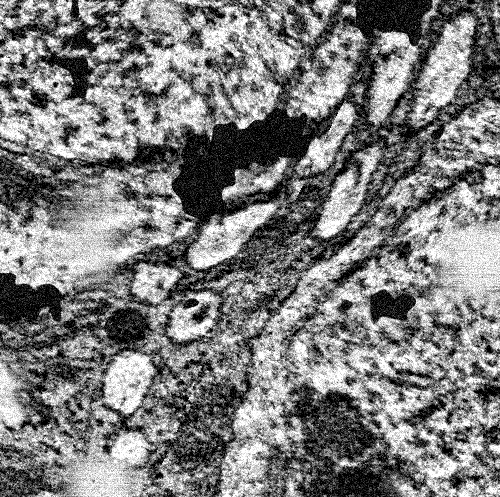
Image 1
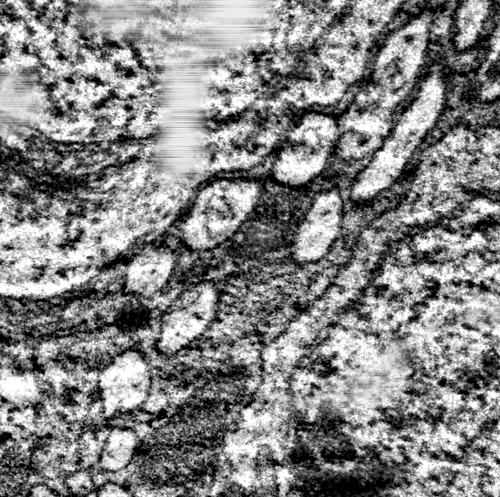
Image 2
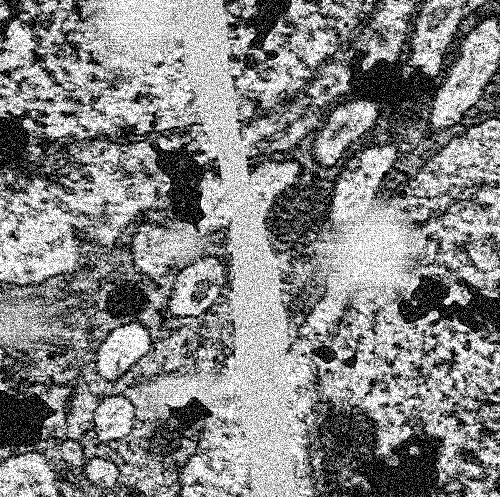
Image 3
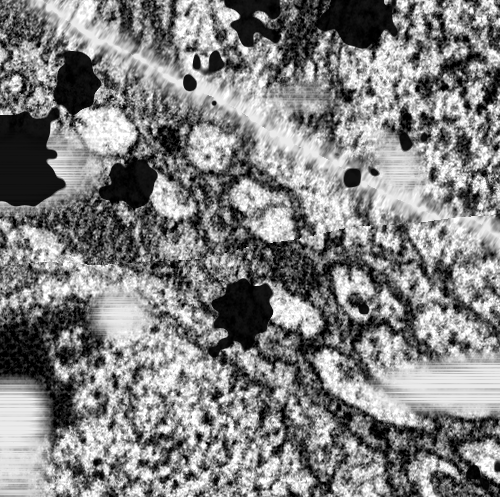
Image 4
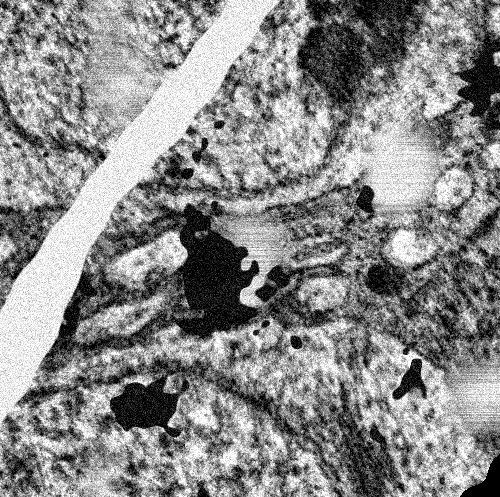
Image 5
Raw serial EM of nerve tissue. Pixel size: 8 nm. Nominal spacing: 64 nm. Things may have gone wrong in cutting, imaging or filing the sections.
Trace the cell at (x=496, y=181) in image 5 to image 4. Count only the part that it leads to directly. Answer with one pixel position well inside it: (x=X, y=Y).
(x=12, y=87)

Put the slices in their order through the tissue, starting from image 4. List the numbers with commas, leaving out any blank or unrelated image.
4, 2, 1, 3, 5

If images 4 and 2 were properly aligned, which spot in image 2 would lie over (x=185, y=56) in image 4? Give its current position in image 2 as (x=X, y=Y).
(x=65, y=289)

